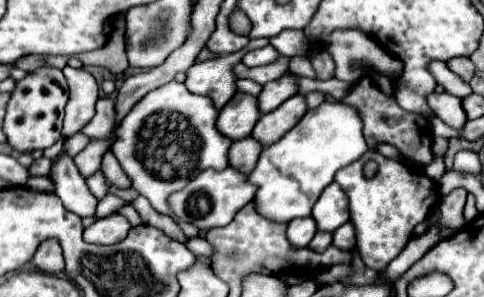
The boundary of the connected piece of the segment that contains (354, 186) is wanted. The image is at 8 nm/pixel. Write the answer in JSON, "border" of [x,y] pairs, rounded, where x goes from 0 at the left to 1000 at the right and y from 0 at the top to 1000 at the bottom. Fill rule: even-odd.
{"border":[[[767,502],[758,522],[750,522],[750,535],[709,562],[692,589],[692,609],[721,663],[725,751],[738,778],[738,845],[746,852],[754,892],[779,912],[795,906],[800,886],[829,852],[849,798],[853,764],[870,751],[907,677],[903,623],[874,576],[845,569],[833,549],[800,535]],[[758,535],[775,535],[783,549],[783,582],[771,603],[750,596],[750,549]]]}

